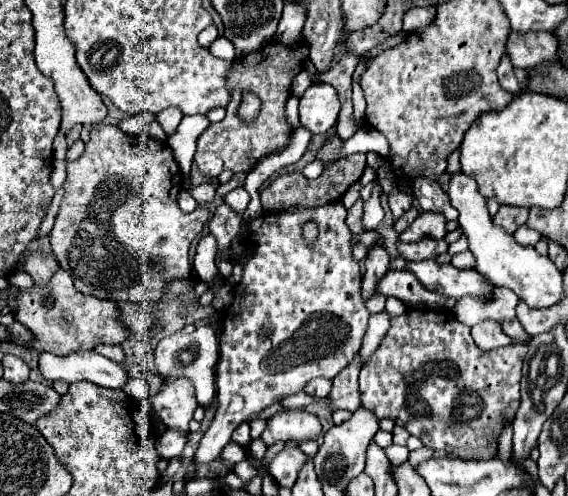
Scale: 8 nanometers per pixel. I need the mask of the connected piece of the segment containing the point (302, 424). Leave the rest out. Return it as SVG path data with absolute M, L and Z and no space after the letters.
M289 410L275 414L267 422L261 440L267 446L273 446L275 442L287 442L287 440L301 444L317 440L319 436L321 436L321 422L315 414L309 414L307 410Z

